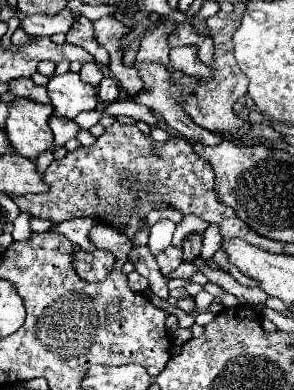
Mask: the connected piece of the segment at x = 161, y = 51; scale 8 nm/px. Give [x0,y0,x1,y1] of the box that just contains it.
[138,17,176,71]

